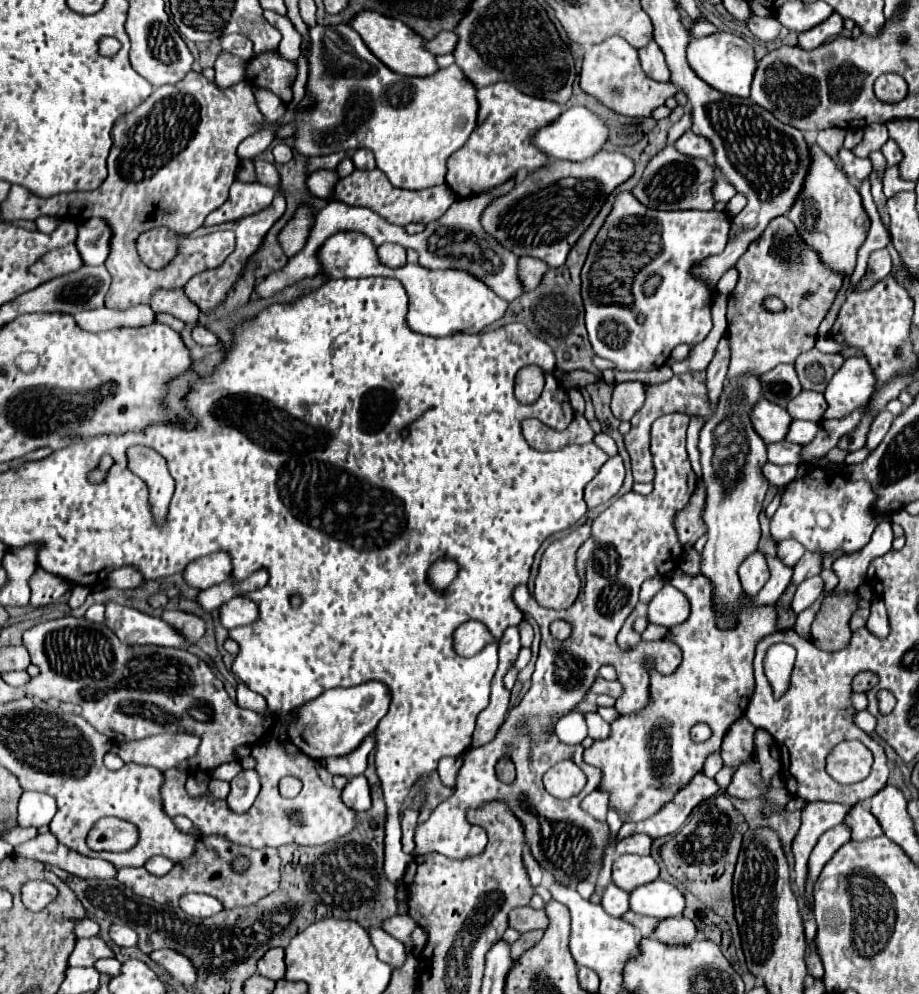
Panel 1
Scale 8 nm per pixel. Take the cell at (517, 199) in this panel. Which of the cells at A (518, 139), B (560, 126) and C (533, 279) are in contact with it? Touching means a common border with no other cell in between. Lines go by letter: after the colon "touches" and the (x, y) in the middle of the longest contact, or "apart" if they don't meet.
A: touches (538, 169)
B: touches (576, 160)
C: touches (537, 257)

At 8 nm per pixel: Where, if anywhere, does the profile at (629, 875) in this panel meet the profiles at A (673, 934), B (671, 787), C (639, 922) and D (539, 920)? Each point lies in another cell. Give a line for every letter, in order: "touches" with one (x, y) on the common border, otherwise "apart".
A: apart
B: apart
C: apart
D: apart

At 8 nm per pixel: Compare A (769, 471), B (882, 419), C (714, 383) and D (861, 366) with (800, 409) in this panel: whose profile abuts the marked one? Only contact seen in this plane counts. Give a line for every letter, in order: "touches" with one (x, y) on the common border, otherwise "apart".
A: apart
B: apart
C: apart
D: touches (826, 403)

